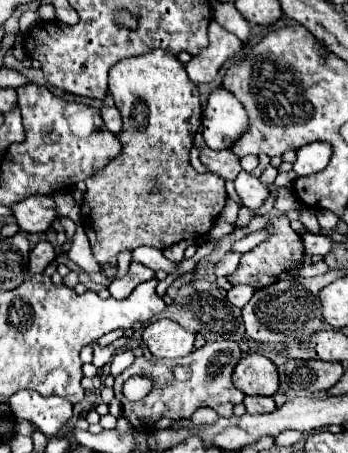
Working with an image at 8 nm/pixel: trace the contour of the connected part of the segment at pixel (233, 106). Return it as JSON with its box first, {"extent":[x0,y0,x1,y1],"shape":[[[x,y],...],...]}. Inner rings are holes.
{"extent":[203,89,247,151],"shape":[[[217,89],[209,95],[203,111],[203,137],[209,149],[223,151],[233,147],[233,143],[247,133],[247,127],[247,111],[235,95],[225,89]]]}

